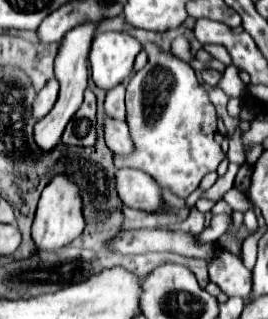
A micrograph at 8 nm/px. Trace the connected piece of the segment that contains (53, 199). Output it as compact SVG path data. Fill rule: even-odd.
M57 173L51 183L43 189L35 223L33 223L33 241L39 249L57 251L65 245L69 245L75 237L83 233L85 221L83 221L83 205L81 205L81 189L73 185L71 177L65 177L65 173Z

